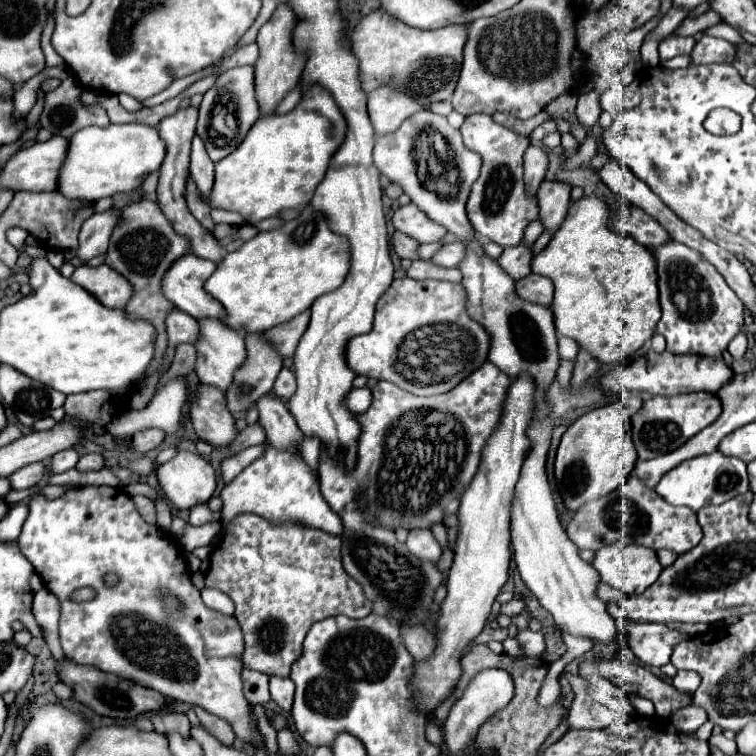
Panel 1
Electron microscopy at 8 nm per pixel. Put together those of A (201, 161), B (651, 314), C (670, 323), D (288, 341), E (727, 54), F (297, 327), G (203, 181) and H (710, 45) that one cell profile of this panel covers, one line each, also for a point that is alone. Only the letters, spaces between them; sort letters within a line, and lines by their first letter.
A G
B
C
D F
E H

